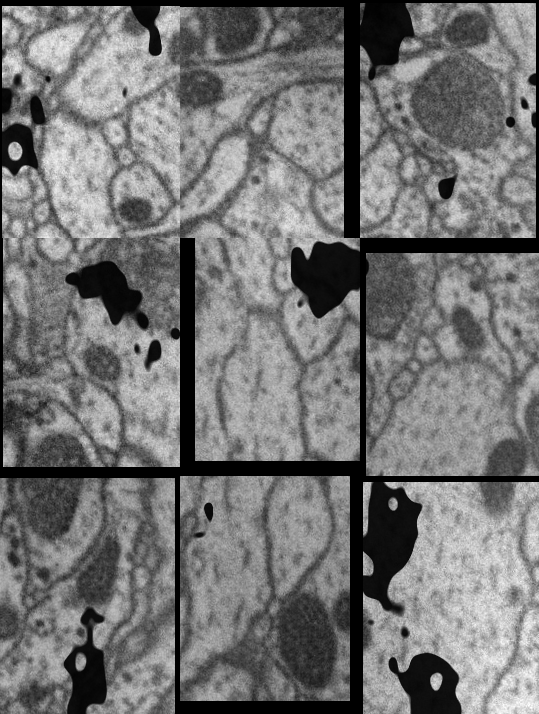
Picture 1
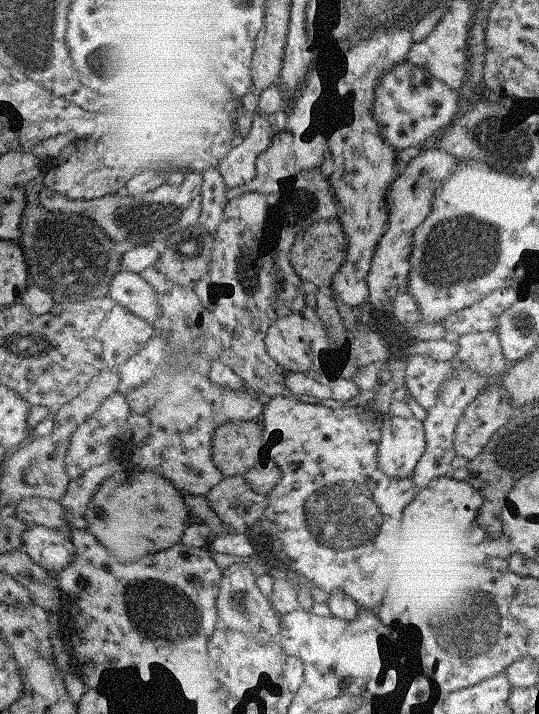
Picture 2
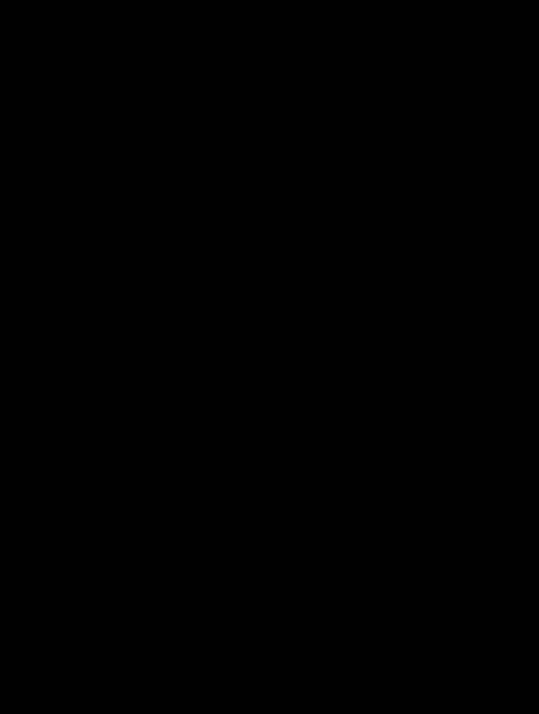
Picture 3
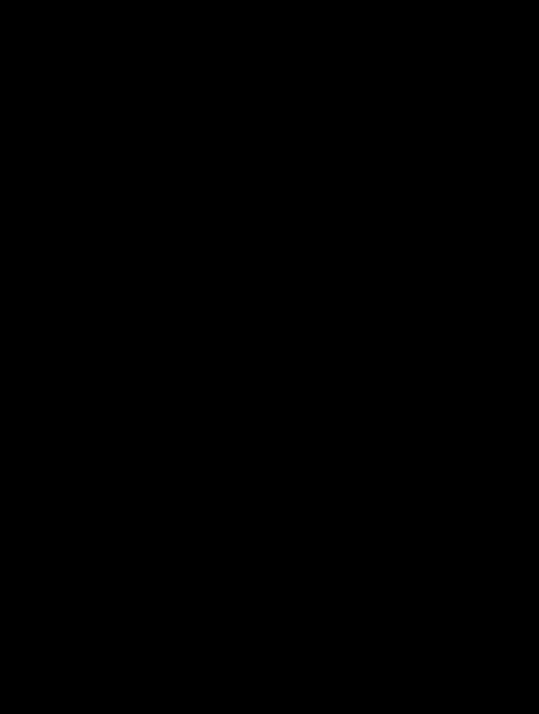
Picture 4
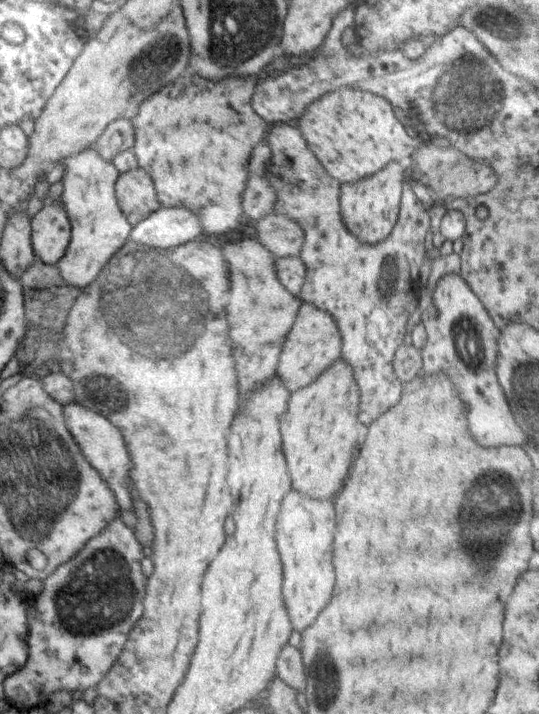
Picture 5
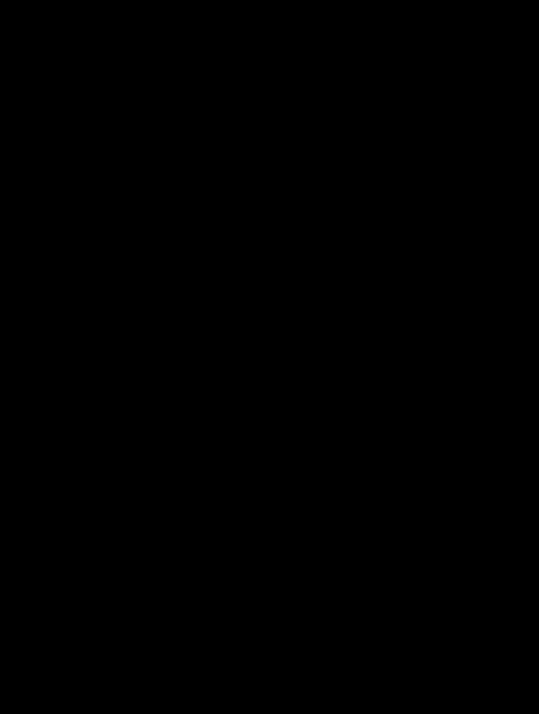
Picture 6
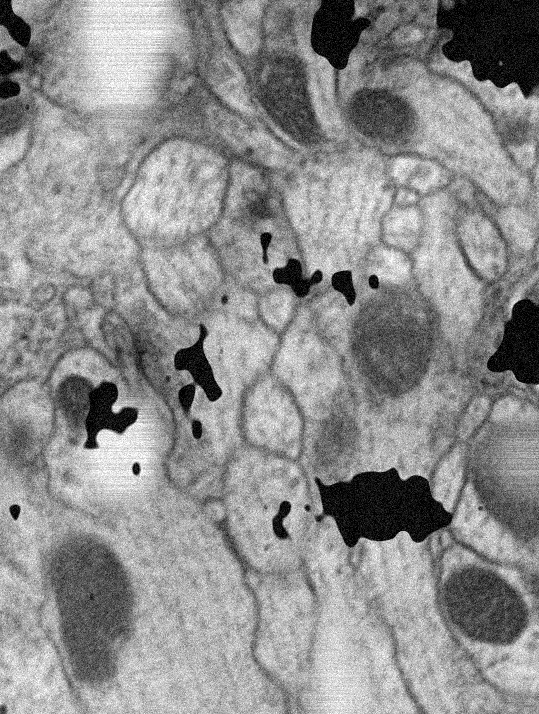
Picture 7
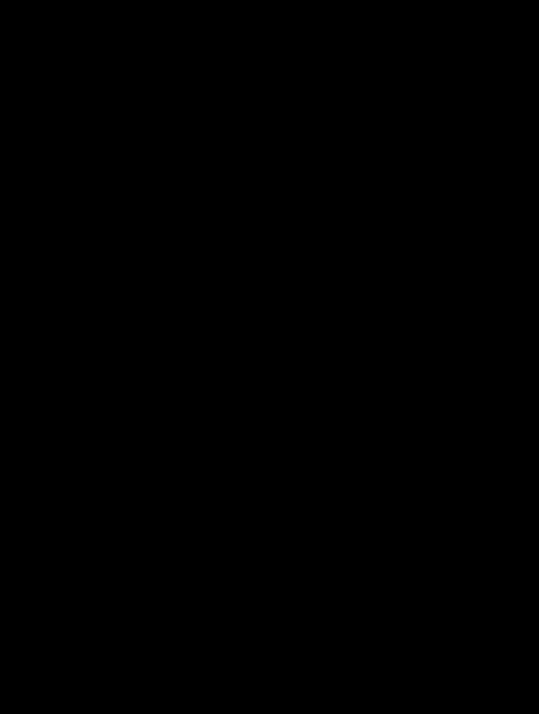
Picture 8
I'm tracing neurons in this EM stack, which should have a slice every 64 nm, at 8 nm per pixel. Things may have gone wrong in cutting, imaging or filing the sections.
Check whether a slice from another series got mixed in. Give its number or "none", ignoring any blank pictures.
2

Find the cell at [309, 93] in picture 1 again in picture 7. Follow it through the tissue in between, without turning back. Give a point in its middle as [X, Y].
[177, 191]

